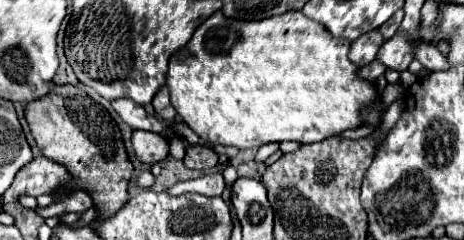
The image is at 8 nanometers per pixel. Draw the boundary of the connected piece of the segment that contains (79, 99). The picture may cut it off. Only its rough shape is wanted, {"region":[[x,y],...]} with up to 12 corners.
{"region":[[80,86],[24,104],[42,154],[112,216],[132,164]]}

